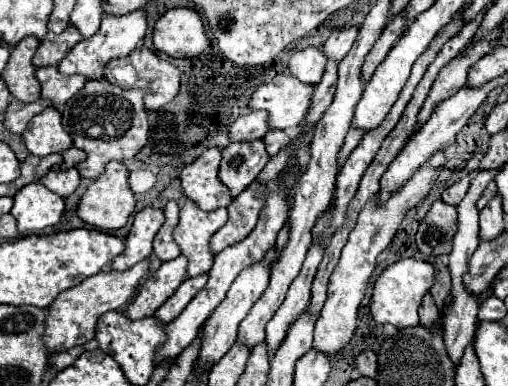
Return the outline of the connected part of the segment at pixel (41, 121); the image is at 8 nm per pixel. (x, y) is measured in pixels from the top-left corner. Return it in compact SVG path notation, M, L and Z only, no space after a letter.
M46 107L38 113L22 133L26 149L32 155L44 157L50 153L62 153L72 147L70 135L62 127L62 115L54 107Z

